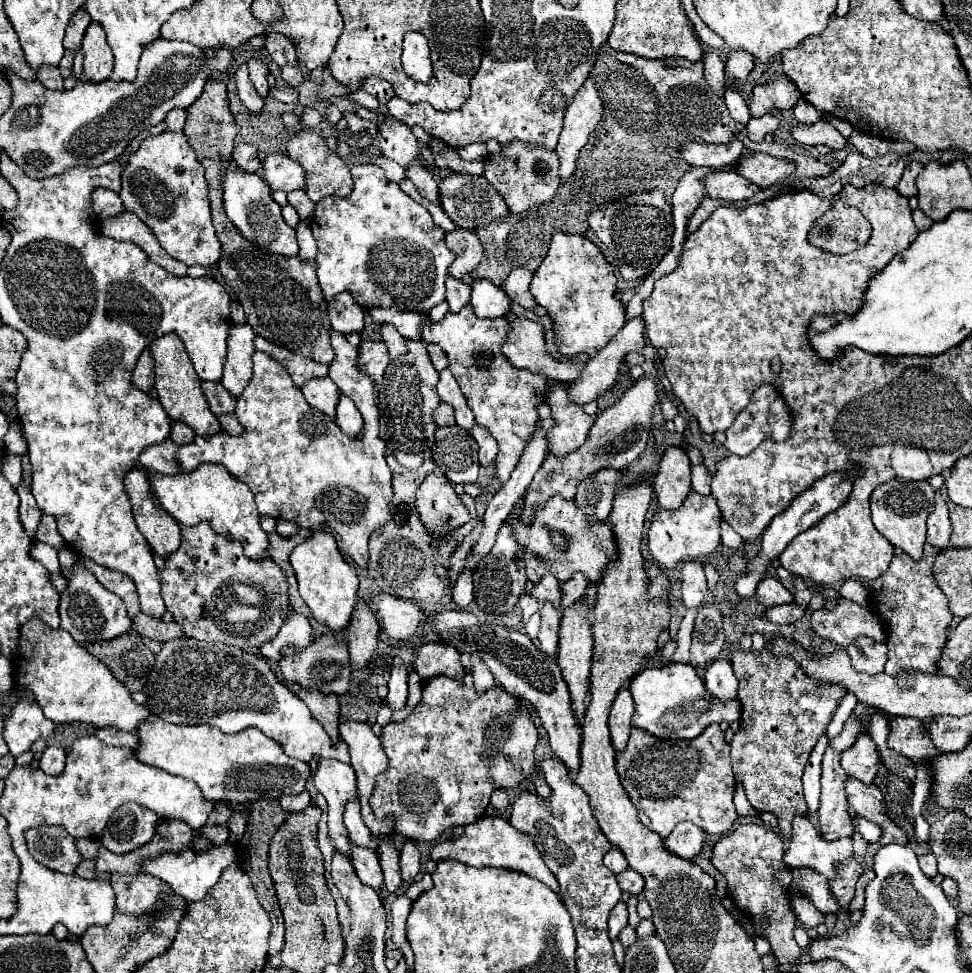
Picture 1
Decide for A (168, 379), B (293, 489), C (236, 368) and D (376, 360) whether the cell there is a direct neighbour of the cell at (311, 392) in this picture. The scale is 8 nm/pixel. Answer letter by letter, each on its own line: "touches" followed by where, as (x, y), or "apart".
A: apart
B: touches (314, 406)
C: apart
D: apart

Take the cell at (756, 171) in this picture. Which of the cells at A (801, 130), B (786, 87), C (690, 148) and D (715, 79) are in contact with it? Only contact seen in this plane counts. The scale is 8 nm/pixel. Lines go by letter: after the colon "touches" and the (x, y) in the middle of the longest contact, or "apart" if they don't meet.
A: apart
B: apart
C: touches (738, 158)
D: apart

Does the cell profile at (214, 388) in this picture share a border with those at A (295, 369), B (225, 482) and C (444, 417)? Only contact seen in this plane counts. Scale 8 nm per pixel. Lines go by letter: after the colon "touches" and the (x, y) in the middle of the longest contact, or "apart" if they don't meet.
A: apart
B: apart
C: apart

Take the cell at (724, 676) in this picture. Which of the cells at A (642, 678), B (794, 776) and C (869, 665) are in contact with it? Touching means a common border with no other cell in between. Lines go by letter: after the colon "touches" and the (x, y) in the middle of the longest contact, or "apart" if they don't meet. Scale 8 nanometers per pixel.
A: touches (717, 697)
B: touches (736, 678)
C: apart

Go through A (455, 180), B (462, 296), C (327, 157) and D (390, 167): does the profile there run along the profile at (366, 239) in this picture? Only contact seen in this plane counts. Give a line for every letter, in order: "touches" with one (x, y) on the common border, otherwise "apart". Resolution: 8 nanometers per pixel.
A: touches (422, 205)
B: touches (445, 287)
C: touches (338, 196)
D: touches (384, 172)

